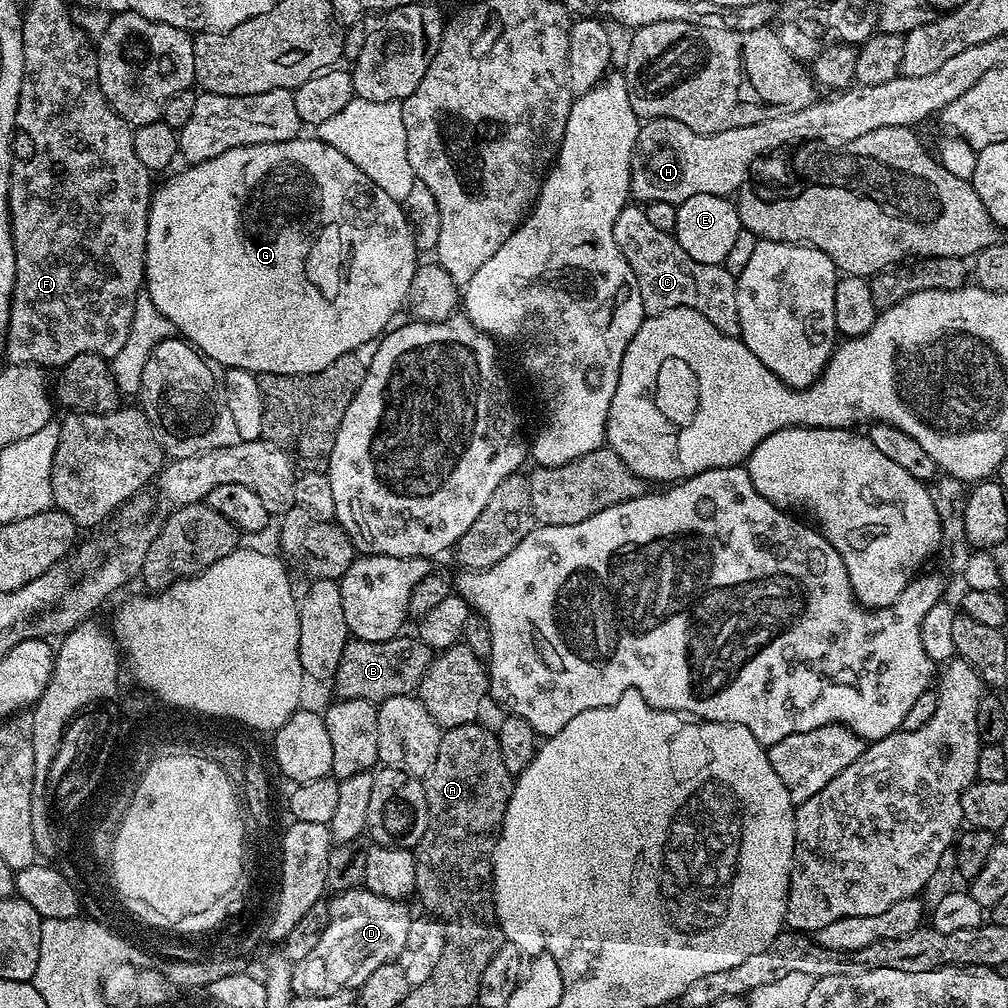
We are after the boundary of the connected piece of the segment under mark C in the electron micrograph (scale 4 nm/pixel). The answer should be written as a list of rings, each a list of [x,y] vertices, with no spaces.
[[[625,206],[618,214],[618,218],[614,222],[614,242],[618,242],[618,250],[626,258],[630,270],[634,270],[638,290],[642,294],[645,313],[648,316],[657,316],[660,312],[671,308],[693,308],[701,312],[710,322],[714,322],[714,326],[718,326],[718,330],[722,330],[728,336],[736,336],[740,330],[736,277],[730,275],[727,268],[719,264],[703,264],[690,258],[690,254],[686,254],[686,250],[682,250],[682,246],[678,246],[673,233],[656,229],[650,223],[650,218],[646,218],[643,207],[632,207]]]

